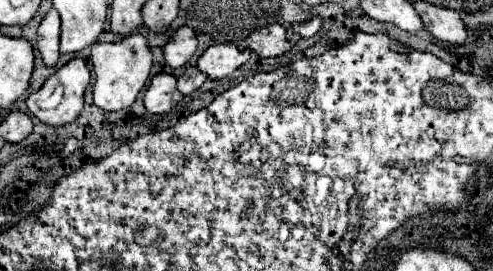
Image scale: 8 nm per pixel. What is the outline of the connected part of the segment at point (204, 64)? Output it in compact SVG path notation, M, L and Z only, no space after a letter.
M215 44L209 46L201 58L197 60L197 68L205 72L209 78L225 78L235 72L241 64L249 60L251 50L237 50L233 44Z

